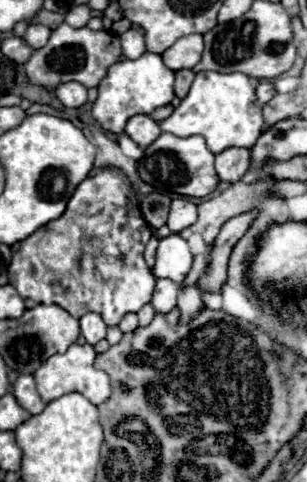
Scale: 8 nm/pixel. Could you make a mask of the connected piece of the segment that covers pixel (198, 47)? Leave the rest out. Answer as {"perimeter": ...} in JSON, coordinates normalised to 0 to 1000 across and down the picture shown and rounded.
{"perimeter":[[[619,71],[619,75],[593,75],[586,83],[573,83],[534,112],[528,124],[541,133],[541,141],[580,149],[593,141],[632,141],[664,108],[664,83],[658,71]]]}

